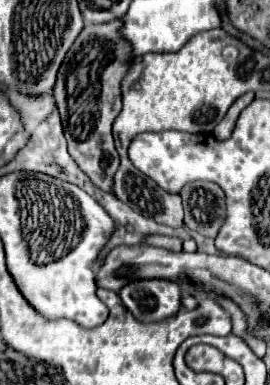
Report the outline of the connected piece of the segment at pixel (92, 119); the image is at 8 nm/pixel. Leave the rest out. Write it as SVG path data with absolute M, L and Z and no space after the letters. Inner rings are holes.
M120 20L86 24L72 48L66 52L64 64L56 76L56 88L52 90L70 156L88 174L88 178L106 192L112 192L112 176L120 164L112 138L112 124L122 110L120 80L132 64L132 60L128 60L128 44L116 36L116 28L120 28Z

